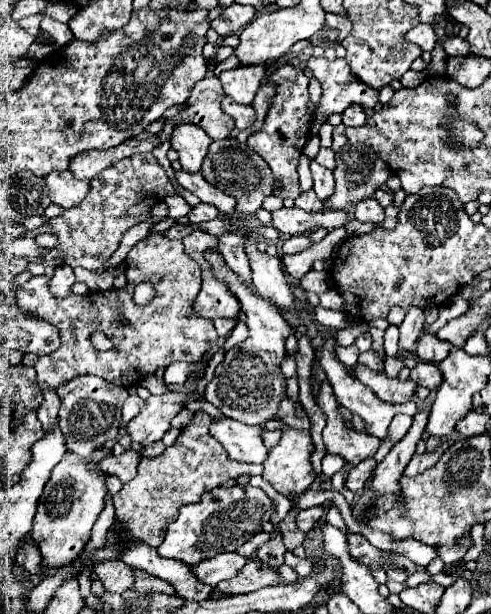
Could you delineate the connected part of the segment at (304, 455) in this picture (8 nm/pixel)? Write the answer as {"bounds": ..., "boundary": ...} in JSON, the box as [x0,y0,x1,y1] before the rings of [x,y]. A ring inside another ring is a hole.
{"bounds":[263,430,315,498],"boundary":[[[285,430],[279,444],[263,462],[263,478],[287,498],[291,494],[303,494],[315,480],[309,462],[311,452],[313,440],[307,430]]]}

